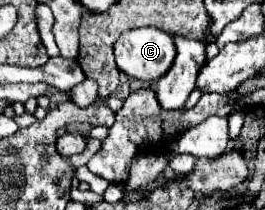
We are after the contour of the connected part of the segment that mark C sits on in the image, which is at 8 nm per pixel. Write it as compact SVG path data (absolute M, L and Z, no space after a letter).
M158 28L126 30L114 44L116 64L130 78L158 80L174 62L174 38Z

